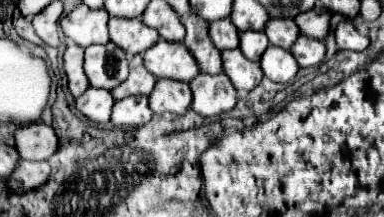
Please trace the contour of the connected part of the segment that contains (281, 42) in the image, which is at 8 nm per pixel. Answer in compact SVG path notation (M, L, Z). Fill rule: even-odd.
M271 19L265 33L273 45L291 49L291 43L295 43L295 37L299 37L299 27L295 27L293 19Z

